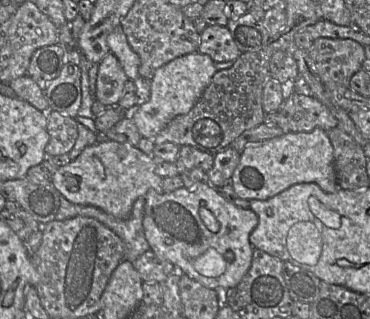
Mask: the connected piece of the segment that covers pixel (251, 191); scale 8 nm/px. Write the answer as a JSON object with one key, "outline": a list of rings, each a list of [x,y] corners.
{"outline":[[[320,128],[311,132],[288,132],[282,136],[249,144],[240,154],[230,184],[239,198],[268,200],[300,183],[315,183],[324,192],[339,189],[334,166],[334,150],[328,133]]]}

